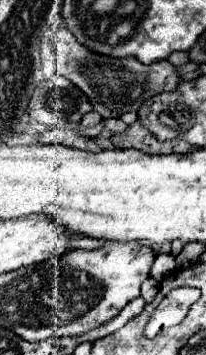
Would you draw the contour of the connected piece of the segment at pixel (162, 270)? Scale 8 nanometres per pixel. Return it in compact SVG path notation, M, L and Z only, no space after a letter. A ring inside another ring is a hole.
M162 253L162 255L158 255L156 261L154 261L152 271L150 271L150 277L156 279L156 281L162 281L162 279L168 277L174 269L176 269L174 255L170 255L170 253Z

